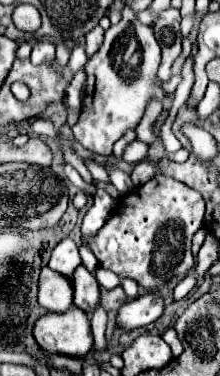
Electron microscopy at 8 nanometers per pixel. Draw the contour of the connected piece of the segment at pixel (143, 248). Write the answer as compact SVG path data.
M156 174L146 184L134 188L120 200L120 206L114 210L108 222L88 244L102 268L116 272L120 278L132 278L148 290L160 290L172 276L186 274L194 266L190 242L192 236L202 228L202 220L204 220L204 200L200 192L174 178L164 178Z

